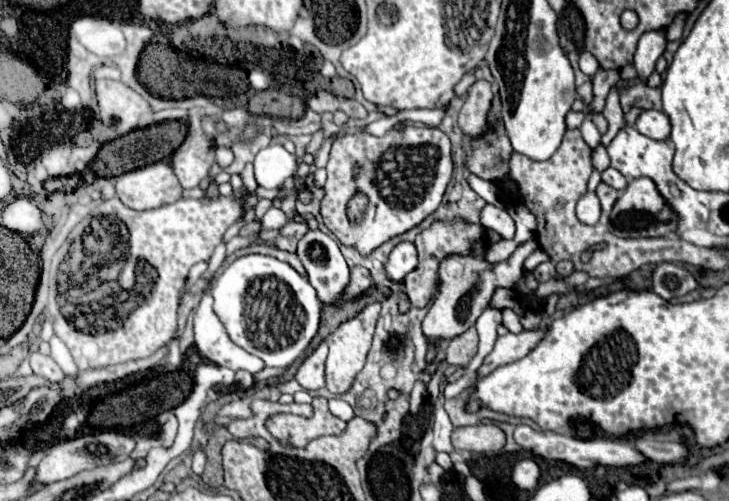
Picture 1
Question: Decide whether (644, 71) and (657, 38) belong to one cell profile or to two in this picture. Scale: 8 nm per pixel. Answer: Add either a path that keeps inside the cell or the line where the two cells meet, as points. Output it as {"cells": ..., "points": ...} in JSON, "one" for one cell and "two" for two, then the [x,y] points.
{"cells":"one","points":[[645,49]]}

